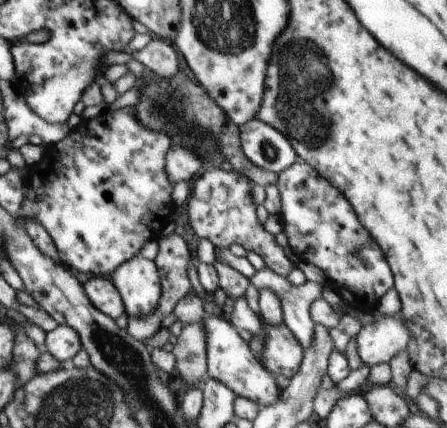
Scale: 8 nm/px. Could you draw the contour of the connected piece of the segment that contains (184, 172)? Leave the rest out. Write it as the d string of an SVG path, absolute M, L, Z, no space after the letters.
M180 143L174 144L167 156L167 172L175 184L179 182L192 184L204 165L205 162L199 158L197 152L189 150L188 146L183 148Z

